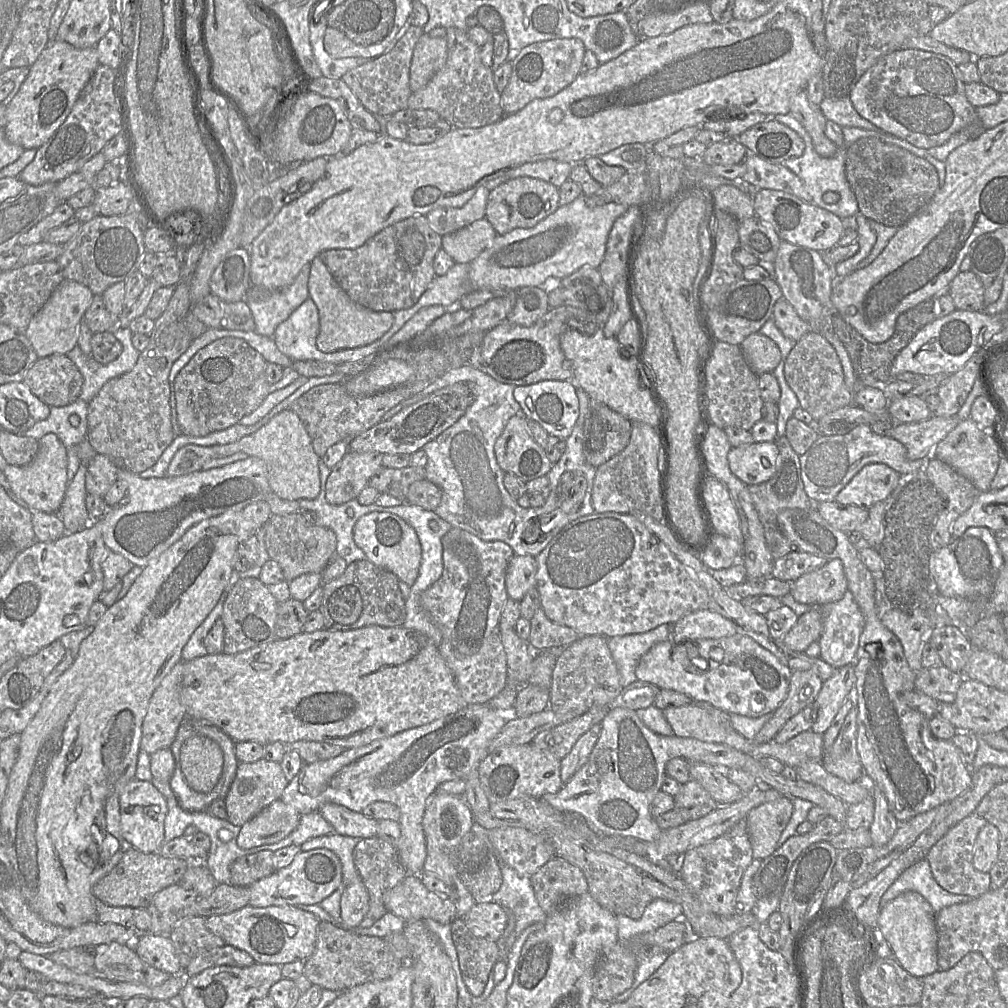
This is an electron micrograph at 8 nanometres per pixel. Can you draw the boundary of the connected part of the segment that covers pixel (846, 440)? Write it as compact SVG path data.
M861 424L853 428L850 432L843 435L819 436L809 450L799 457L801 468L801 479L804 490L814 503L834 501L837 494L850 482L850 480L867 464L882 463L891 467L901 474L902 481L905 484L919 477L919 471L927 461L931 459L909 460L907 458L907 450L899 441L874 433L869 425Z

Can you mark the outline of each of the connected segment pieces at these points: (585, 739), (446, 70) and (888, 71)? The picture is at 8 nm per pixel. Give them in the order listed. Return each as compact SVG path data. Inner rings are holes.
M601 723L593 725L576 741L568 755L560 761L560 775L566 784L573 775L584 766L594 748L601 732Z
M455 27L446 28L446 40L448 55L444 67L432 77L424 88L411 93L407 107L411 110L434 110L454 128L481 128L498 122L504 117L501 107L501 93L495 86L493 71L481 60L481 47L468 37L466 31Z
M903 48L882 57L875 65L870 67L860 77L858 82L850 91L849 97L855 110L860 116L870 121L884 132L889 133L897 138L903 139L918 148L929 150L930 148L940 146L948 141L952 135L958 132L967 133L968 139L973 139L979 136L985 130L979 122L979 118L976 114L976 108L971 105L966 98L965 83L957 65L955 65L955 63L948 57L934 52L918 50L914 48Z

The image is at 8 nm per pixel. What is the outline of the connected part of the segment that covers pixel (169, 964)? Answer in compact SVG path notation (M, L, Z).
M139 933L134 951L144 962L170 975L180 975L181 965L169 935Z

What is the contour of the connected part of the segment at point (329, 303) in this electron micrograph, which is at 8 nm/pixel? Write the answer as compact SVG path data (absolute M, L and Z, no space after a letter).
M319 256L311 261L310 266L308 291L319 312L320 330L316 345L320 351L330 353L366 346L378 340L391 328L394 322L393 313L373 311L354 302L340 287Z

